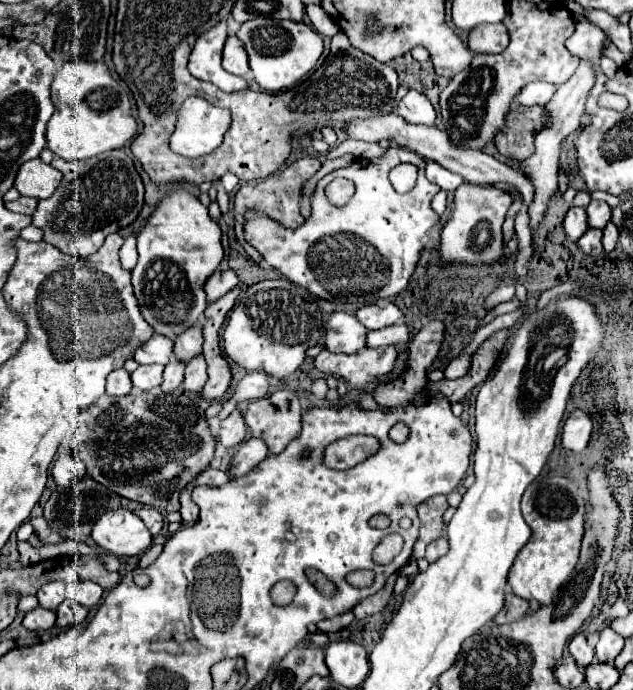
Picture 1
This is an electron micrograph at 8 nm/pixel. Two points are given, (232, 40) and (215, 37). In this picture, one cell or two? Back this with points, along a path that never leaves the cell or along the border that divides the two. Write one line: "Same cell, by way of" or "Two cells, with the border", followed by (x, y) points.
Two cells, with the border (228, 34), (222, 49), (223, 68), (231, 74), (249, 78)

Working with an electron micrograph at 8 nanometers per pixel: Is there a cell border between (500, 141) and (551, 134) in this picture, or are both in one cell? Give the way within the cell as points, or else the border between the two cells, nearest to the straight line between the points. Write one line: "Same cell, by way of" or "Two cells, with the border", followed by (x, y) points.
Two cells, with the border (520, 163), (535, 153), (535, 136), (543, 129), (543, 124), (546, 123), (544, 106)

